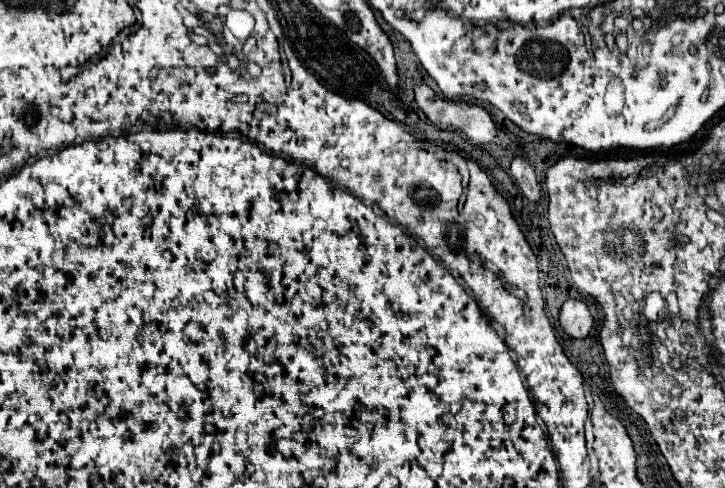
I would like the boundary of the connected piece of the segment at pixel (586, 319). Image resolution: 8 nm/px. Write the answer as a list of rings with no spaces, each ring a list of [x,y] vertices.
[[[569,298],[559,310],[559,326],[571,338],[585,338],[593,326],[593,318],[581,300]]]

